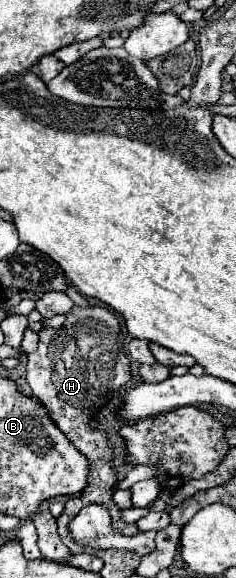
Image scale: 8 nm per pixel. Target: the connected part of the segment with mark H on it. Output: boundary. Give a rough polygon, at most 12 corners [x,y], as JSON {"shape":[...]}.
{"shape":[[73,306],[39,332],[27,382],[51,420],[89,460],[81,498],[59,524],[111,500],[113,450],[91,416],[129,380],[117,316]]}

